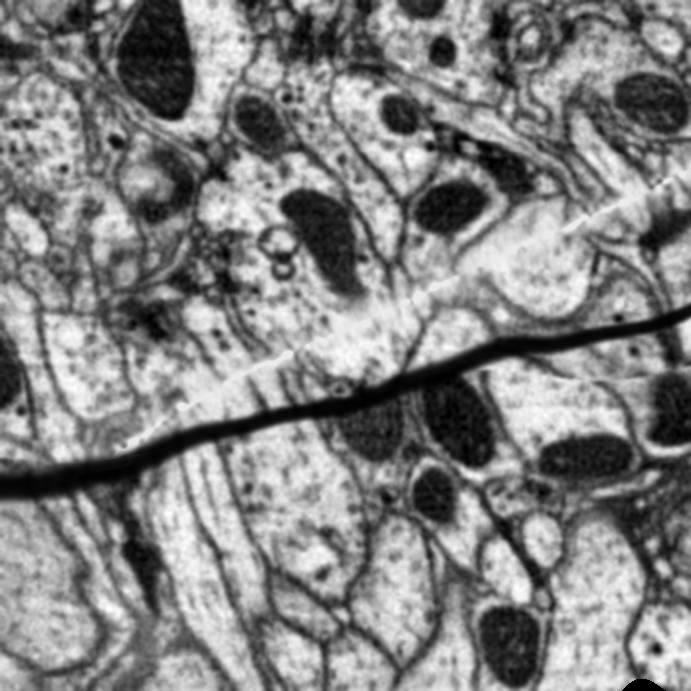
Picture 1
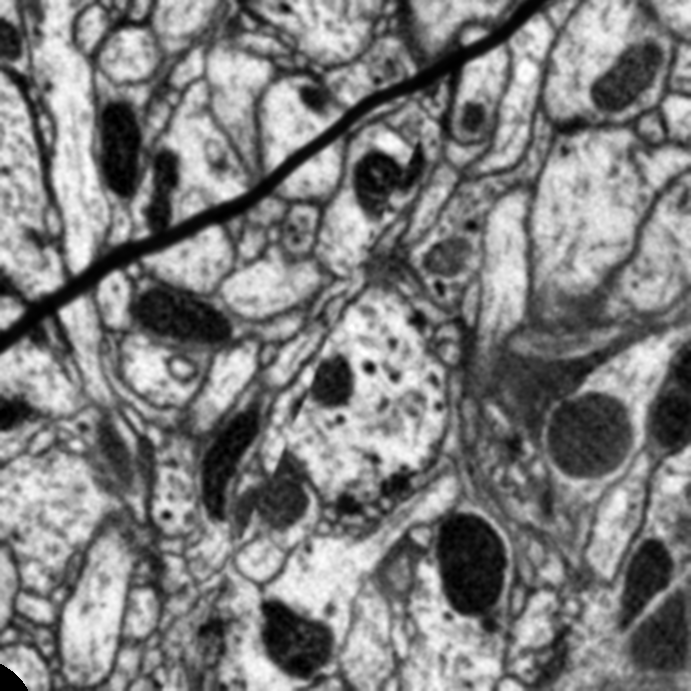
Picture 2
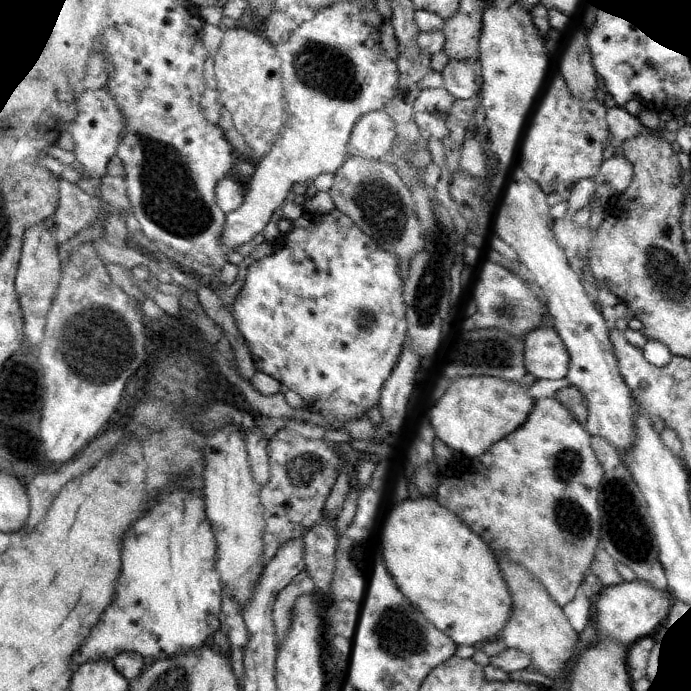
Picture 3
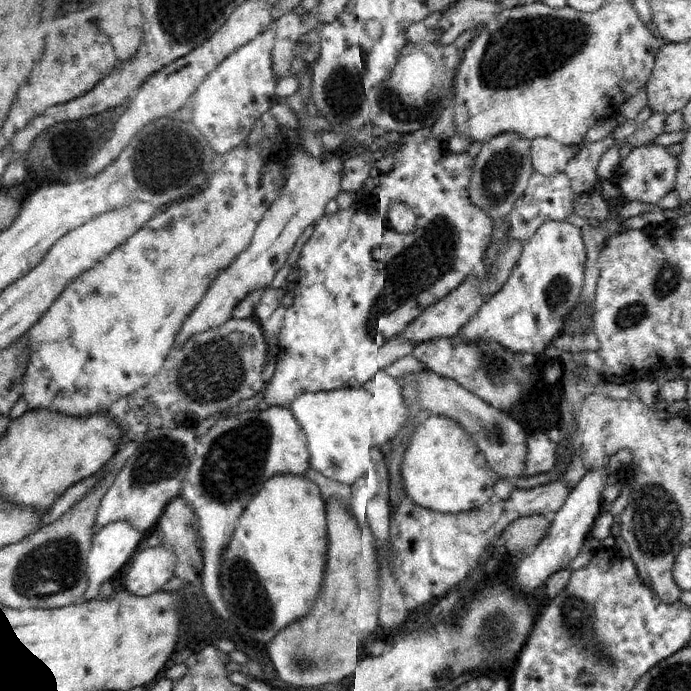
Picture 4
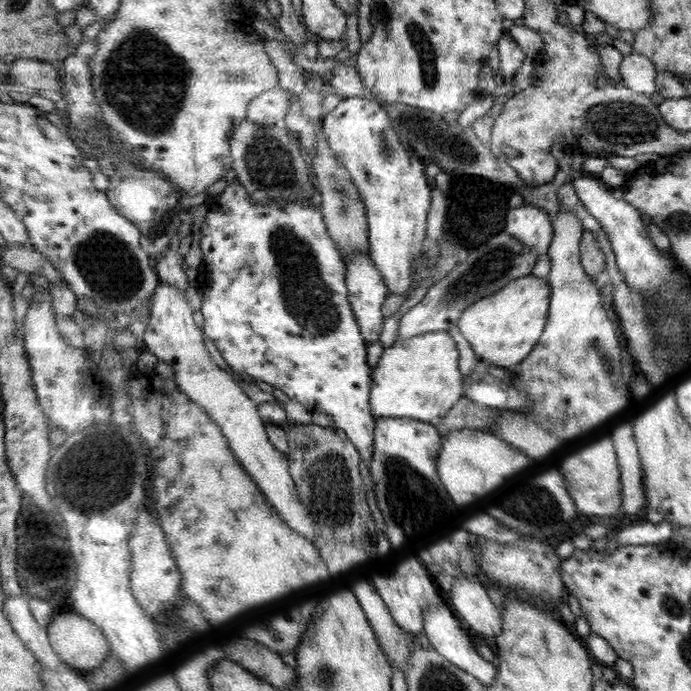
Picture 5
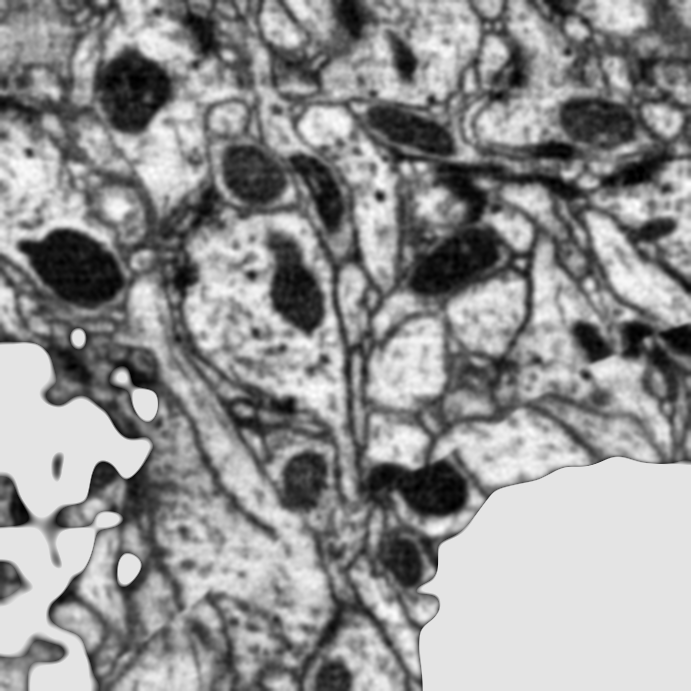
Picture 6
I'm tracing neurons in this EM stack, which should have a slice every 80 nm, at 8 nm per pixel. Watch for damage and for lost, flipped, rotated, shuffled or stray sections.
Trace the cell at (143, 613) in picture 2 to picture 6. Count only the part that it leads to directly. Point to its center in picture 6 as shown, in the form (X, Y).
(279, 29)

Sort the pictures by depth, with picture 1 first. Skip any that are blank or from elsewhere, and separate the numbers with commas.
1, 4, 5, 6, 2, 3

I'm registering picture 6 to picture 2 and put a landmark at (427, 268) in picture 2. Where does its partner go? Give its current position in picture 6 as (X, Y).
(313, 447)

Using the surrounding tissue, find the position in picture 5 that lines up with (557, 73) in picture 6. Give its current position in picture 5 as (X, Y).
(573, 74)

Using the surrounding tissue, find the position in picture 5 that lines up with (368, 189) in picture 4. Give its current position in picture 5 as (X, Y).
(196, 278)

